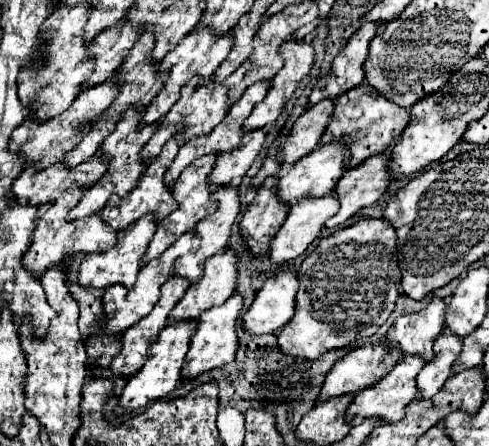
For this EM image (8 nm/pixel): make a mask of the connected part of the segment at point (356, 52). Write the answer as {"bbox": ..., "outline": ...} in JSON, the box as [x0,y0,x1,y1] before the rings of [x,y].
{"bbox":[309,23,377,105],"outline":[[[365,23],[357,33],[351,35],[345,49],[333,57],[331,71],[311,89],[309,105],[317,105],[321,99],[335,101],[341,93],[363,83],[363,61],[369,51],[369,41],[377,35],[375,23]]]}

